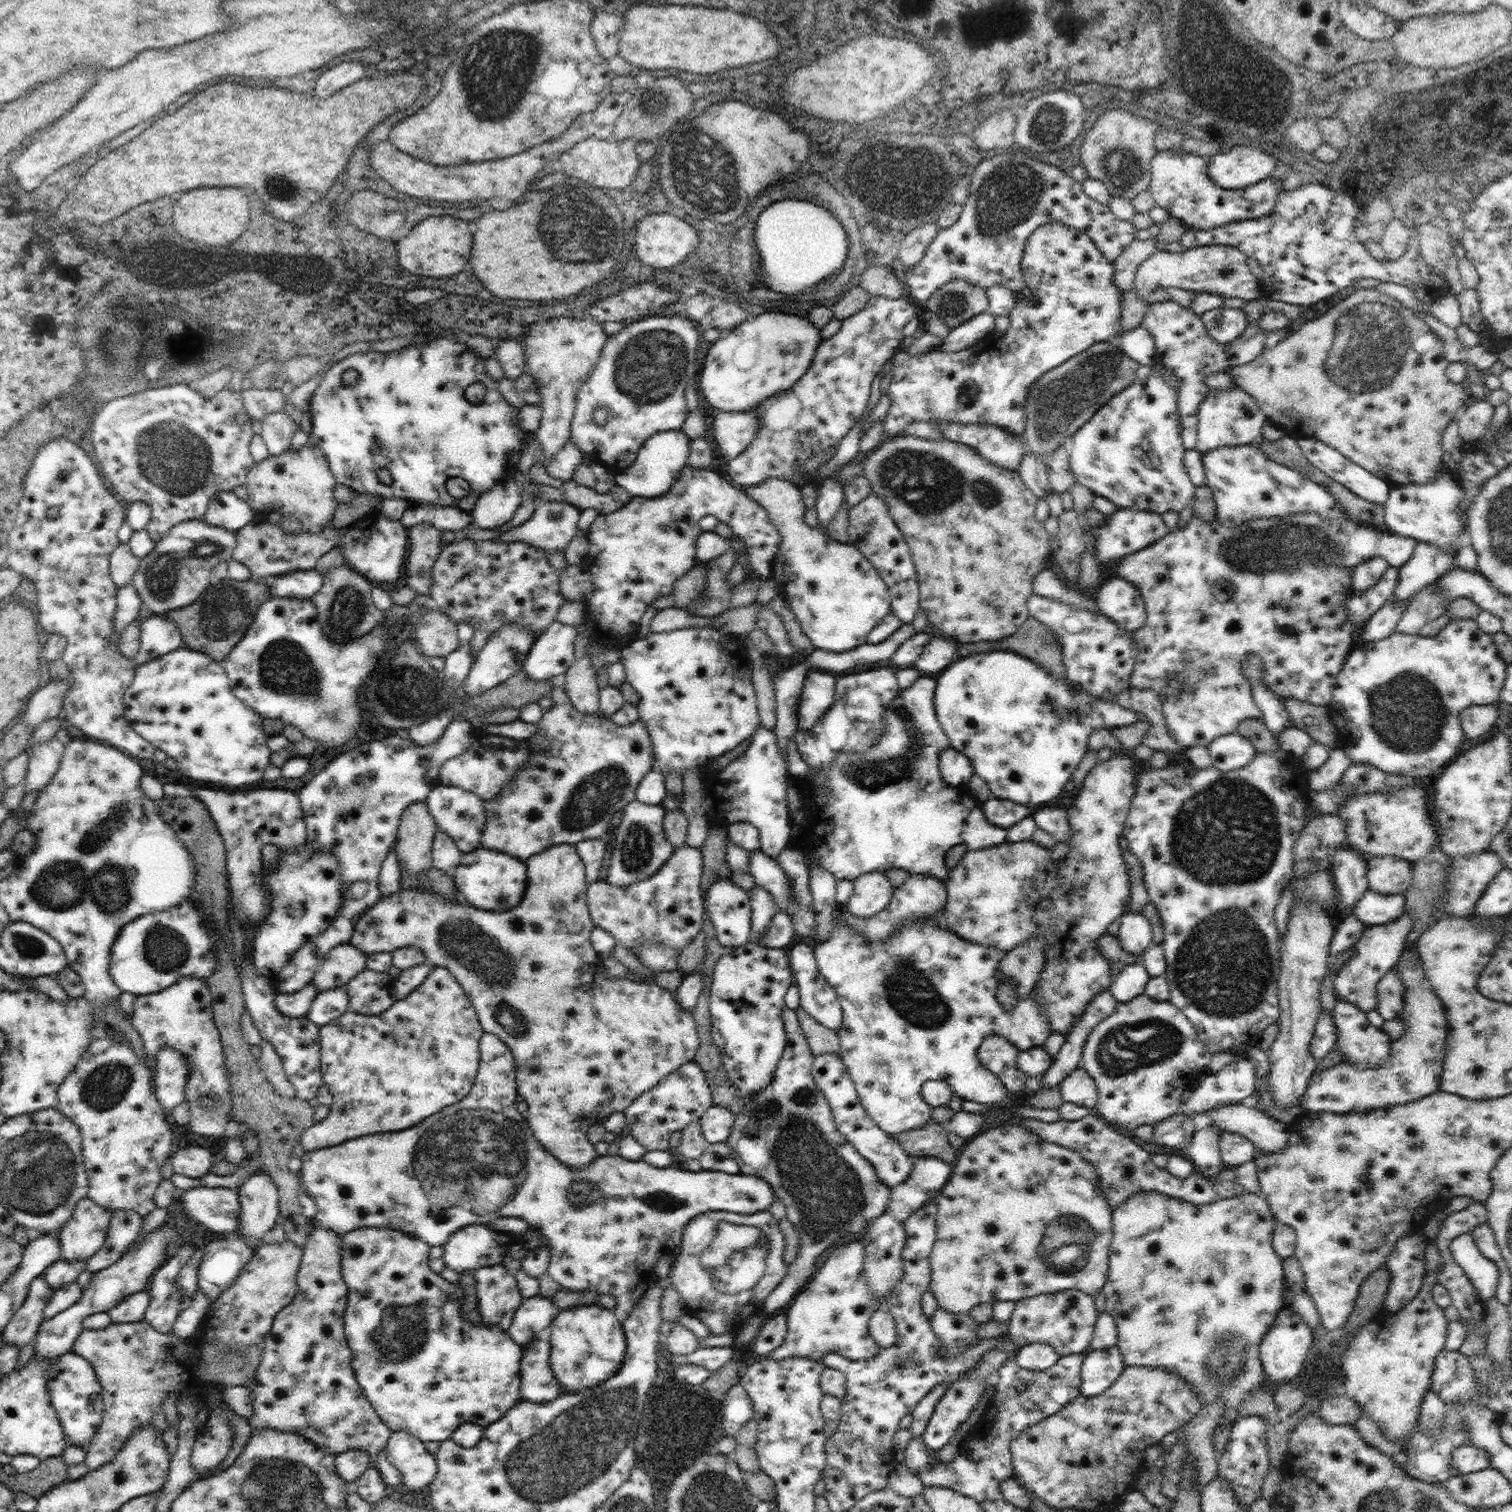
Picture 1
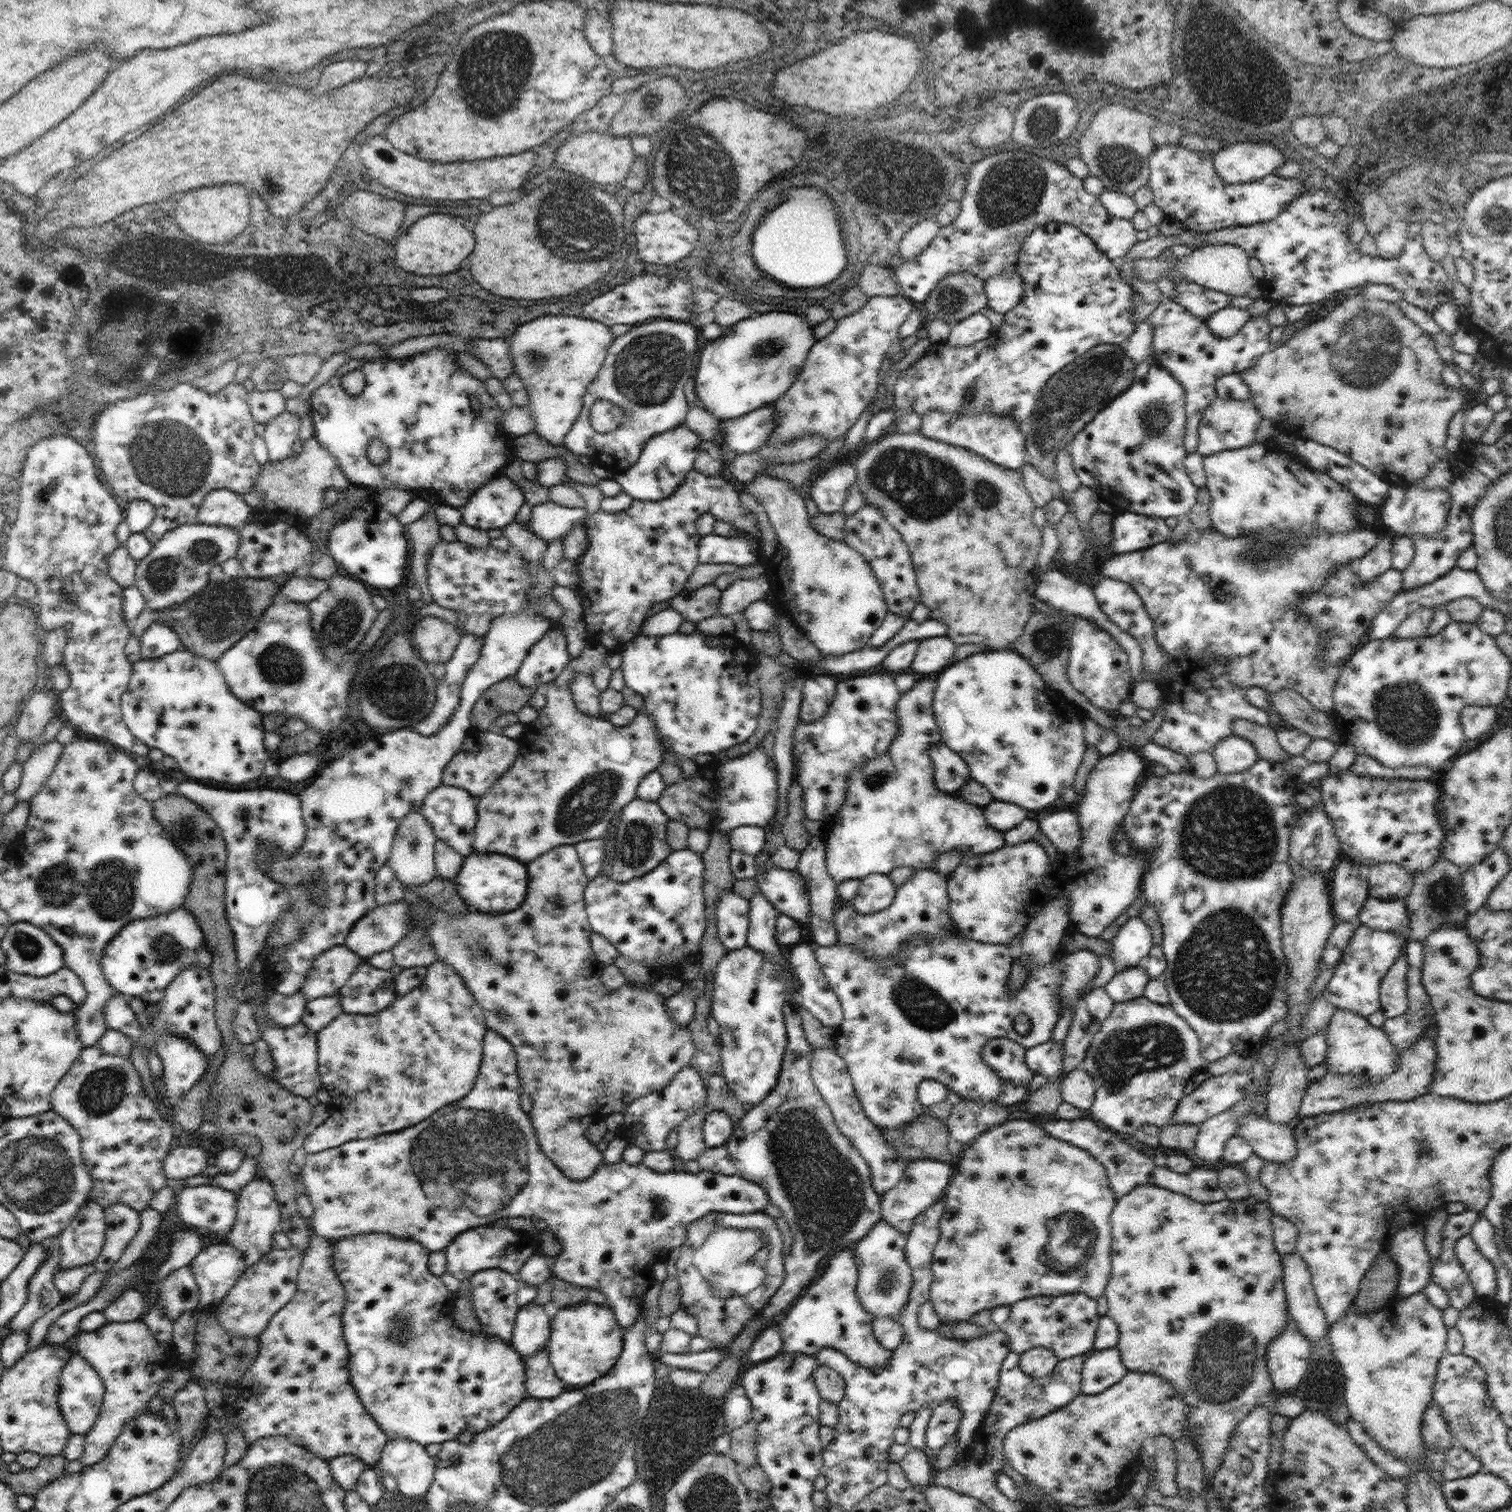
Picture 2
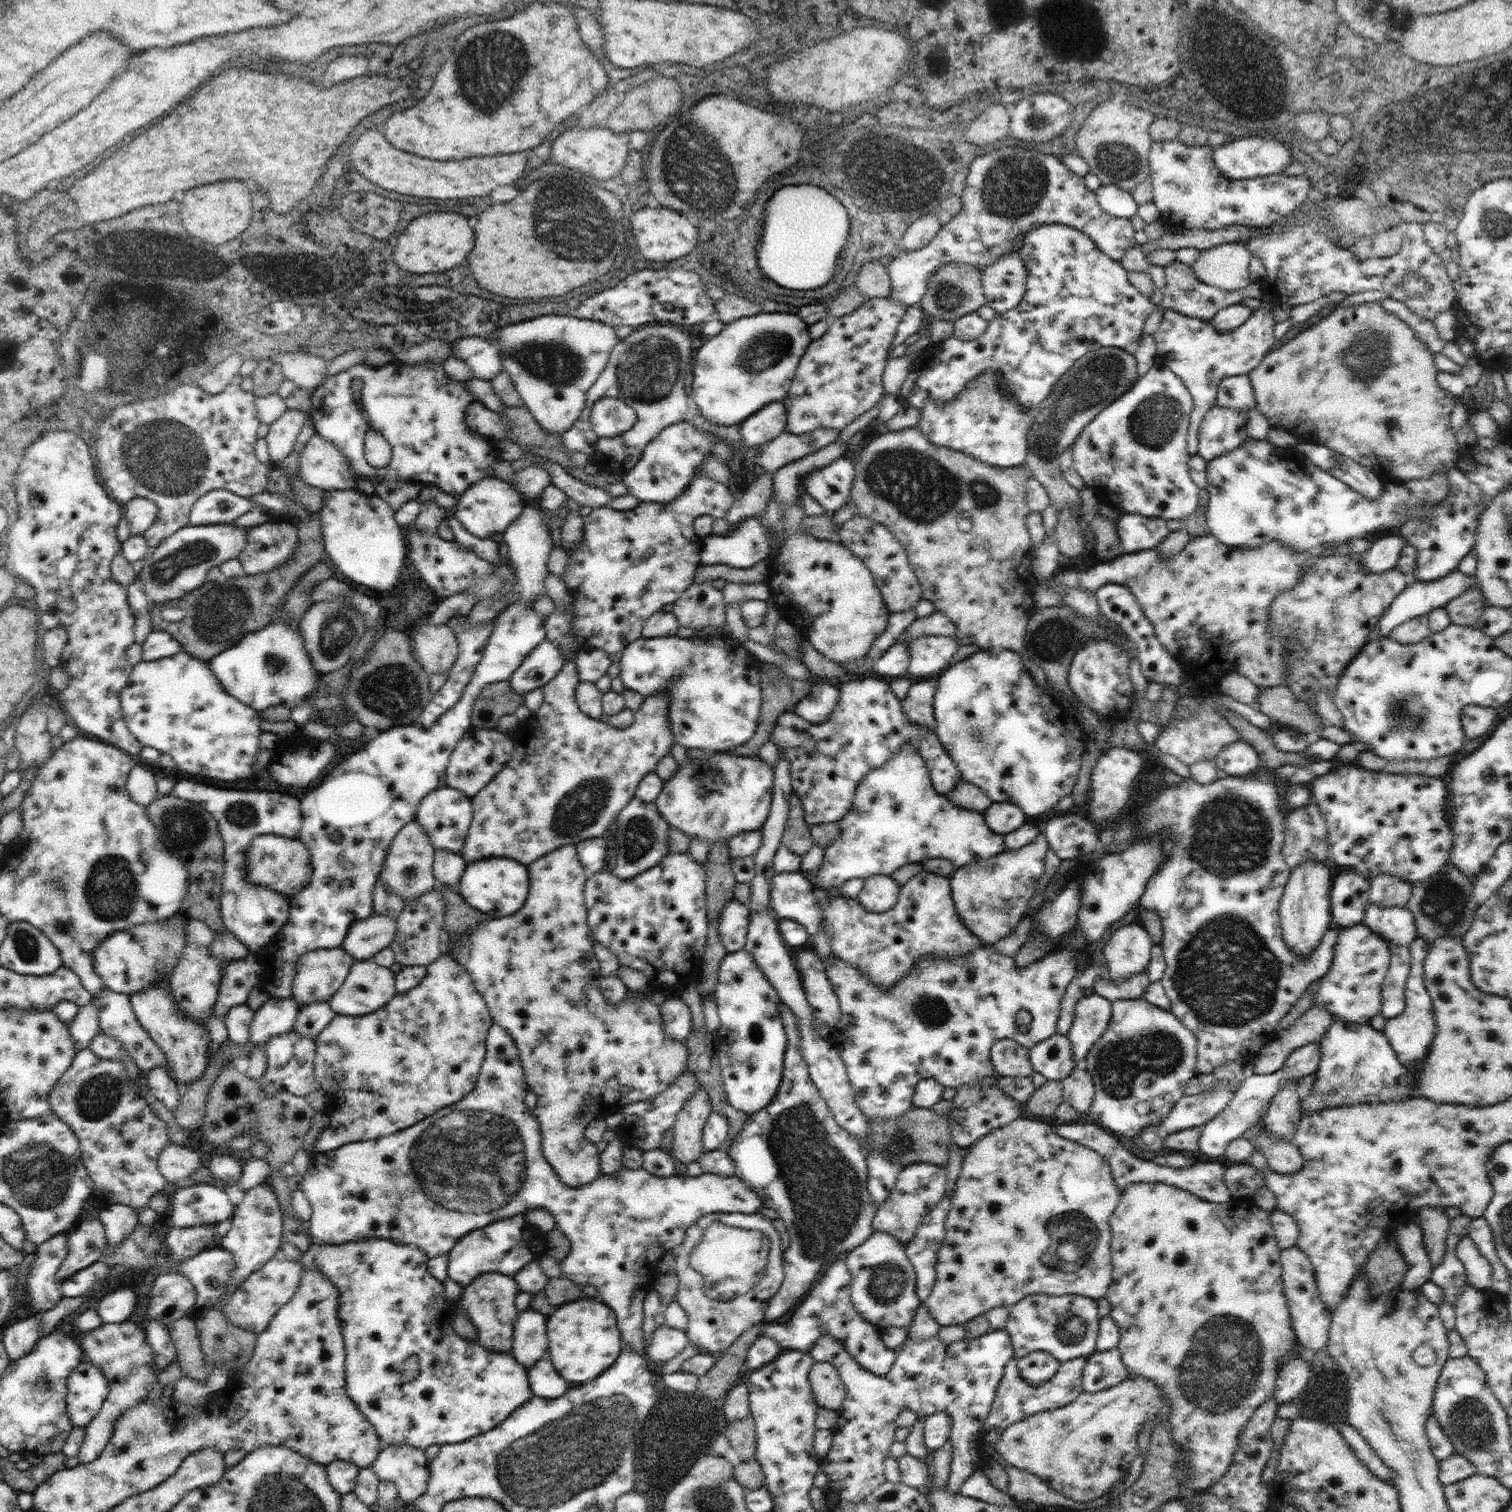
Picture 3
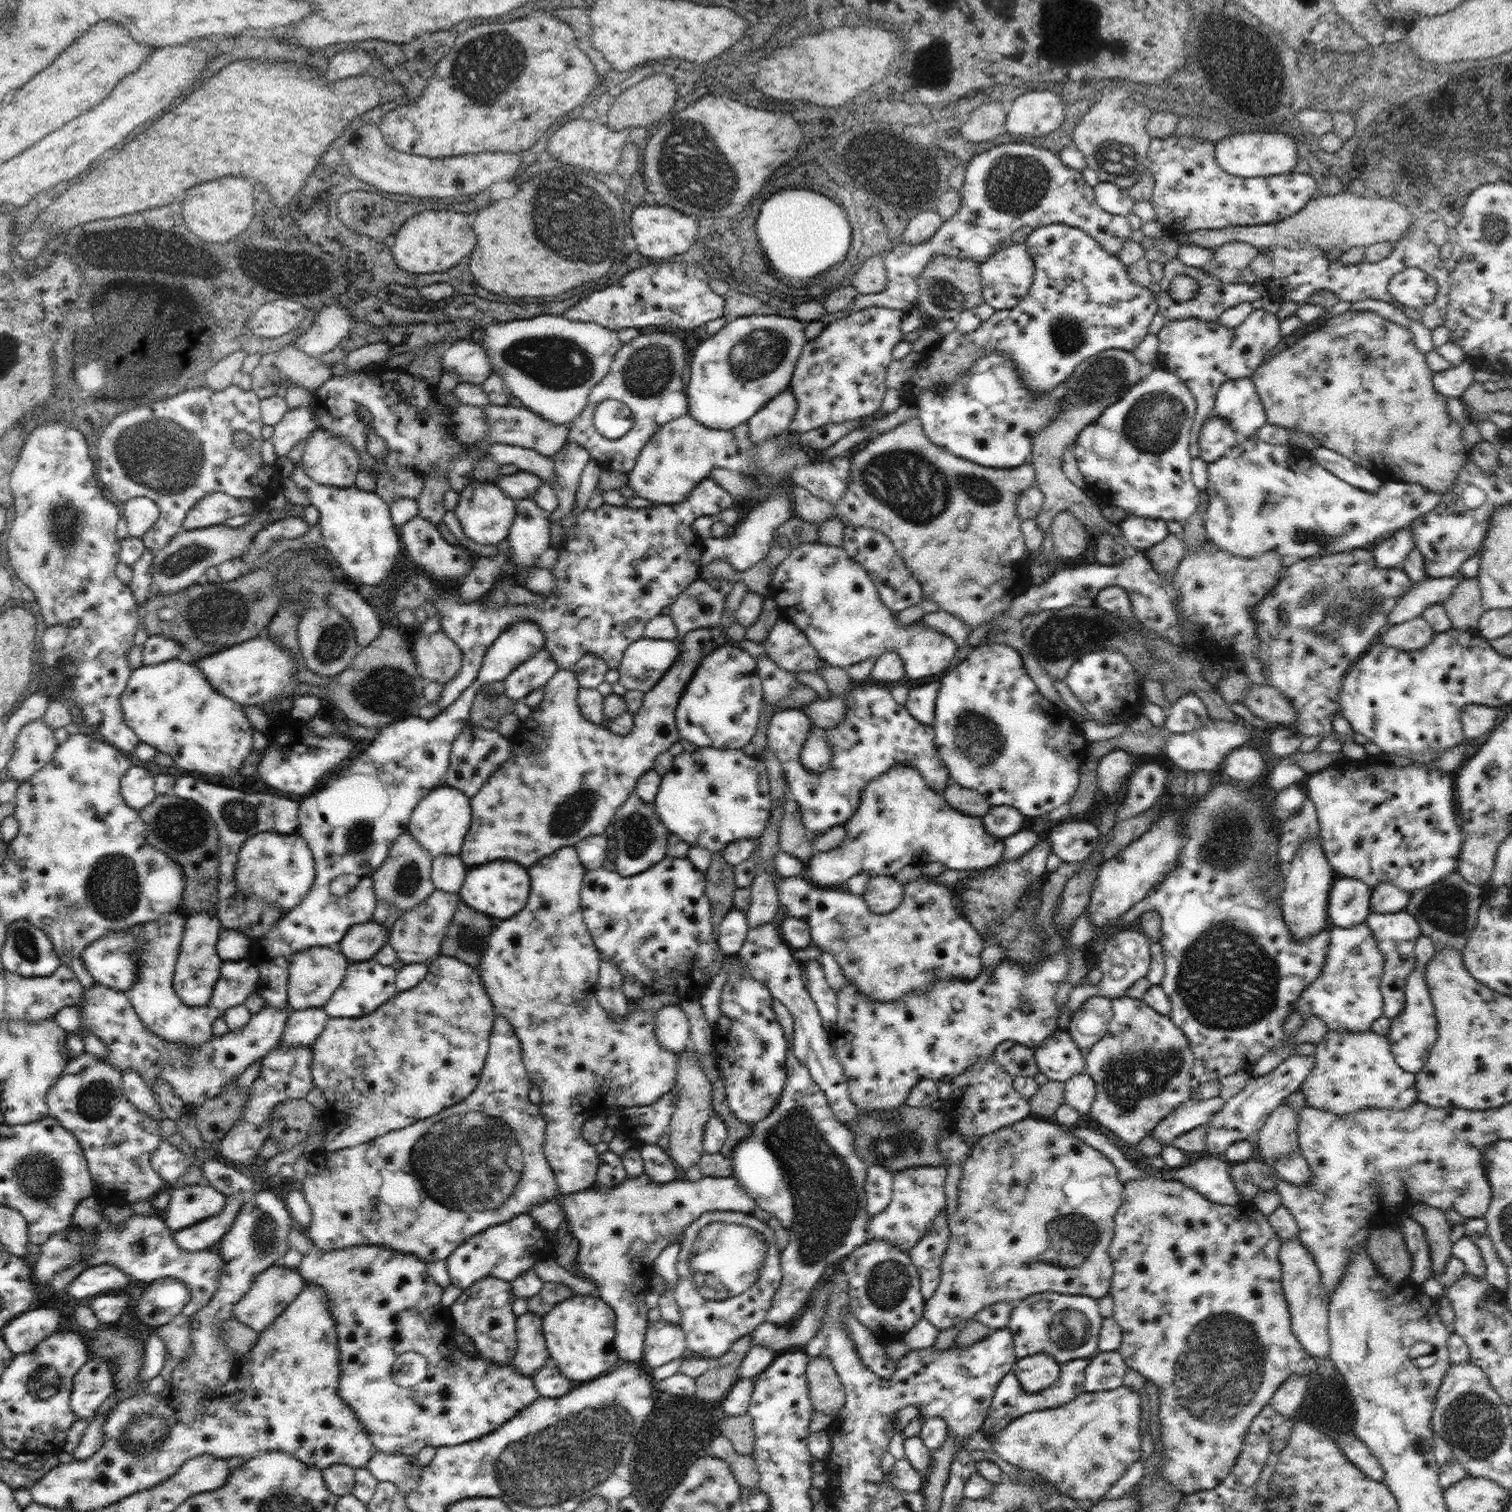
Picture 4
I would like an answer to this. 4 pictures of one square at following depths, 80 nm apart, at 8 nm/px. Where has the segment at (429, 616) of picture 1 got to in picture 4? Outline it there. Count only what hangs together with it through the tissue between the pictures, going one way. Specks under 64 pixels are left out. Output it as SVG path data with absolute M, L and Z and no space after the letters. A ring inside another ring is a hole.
M417 627L413 637L416 639L416 643L412 643L415 662L424 680L434 680L444 686L457 677L462 665L462 652L450 636L442 630L422 635Z

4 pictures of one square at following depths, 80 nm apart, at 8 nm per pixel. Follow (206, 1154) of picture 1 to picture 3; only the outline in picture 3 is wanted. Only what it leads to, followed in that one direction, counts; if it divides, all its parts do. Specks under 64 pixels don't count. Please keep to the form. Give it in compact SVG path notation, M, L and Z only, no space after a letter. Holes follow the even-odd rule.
M168 1142L166 1148L161 1150L157 1158L157 1165L160 1174L166 1182L182 1182L187 1176L196 1171L202 1163L197 1150L188 1147L176 1146Z

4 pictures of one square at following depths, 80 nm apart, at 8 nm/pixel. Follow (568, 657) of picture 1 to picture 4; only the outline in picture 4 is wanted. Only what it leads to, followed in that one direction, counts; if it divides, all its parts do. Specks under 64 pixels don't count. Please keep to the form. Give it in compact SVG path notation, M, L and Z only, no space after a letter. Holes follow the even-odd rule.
M543 646L503 680L506 696L516 701L526 699L533 690L543 687L558 670L550 650Z

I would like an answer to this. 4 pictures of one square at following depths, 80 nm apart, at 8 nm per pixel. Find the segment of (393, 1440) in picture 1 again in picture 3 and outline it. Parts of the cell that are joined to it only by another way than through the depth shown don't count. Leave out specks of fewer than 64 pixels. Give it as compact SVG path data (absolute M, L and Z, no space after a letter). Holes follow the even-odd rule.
M410 1444L383 1447L370 1467L380 1481L392 1481L405 1500L417 1499L426 1490L430 1476L424 1451Z

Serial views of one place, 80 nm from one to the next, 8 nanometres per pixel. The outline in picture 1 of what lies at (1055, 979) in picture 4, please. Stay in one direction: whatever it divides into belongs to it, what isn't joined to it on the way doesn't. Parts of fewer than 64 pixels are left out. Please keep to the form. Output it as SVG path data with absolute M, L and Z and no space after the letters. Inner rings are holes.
M936 915L919 918L919 920L911 920L911 922L899 928L896 932L893 932L893 936L889 940L879 940L878 942L869 942L857 930L848 926L845 922L836 920L831 937L827 938L826 942L818 942L814 947L814 952L818 970L835 990L843 1010L842 1024L836 1030L840 1039L838 1054L841 1056L842 1062L846 1065L848 1074L854 1082L860 1103L865 1112L876 1125L885 1130L891 1137L896 1136L896 1134L902 1134L902 1132L908 1132L908 1130L922 1128L922 1125L932 1119L933 1108L922 1099L922 1086L928 1080L945 1081L962 1101L973 1101L989 1105L1006 1100L1010 1093L1008 1093L1004 1084L979 1061L978 1049L986 1036L998 1034L1006 1037L1006 1040L1013 1042L1019 1050L1024 1051L1032 1047L1042 1046L1046 1042L1046 1038L1051 1034L1050 1021L1047 1017L1047 1012L1043 1011L1043 1002L1039 1001L1034 993L1025 996L1021 1001L1017 1002L1012 1011L1006 1012L1002 1004L996 999L996 989L1001 982L999 964L1004 952L963 939L958 936L957 932L955 933L945 928L943 921L936 919Z

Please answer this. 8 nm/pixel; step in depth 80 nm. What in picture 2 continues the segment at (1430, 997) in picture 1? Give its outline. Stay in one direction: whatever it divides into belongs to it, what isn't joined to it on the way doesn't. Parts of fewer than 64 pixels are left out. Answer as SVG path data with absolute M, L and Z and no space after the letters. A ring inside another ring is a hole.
M1435 1012L1431 1014L1429 1026L1425 1028L1420 1042L1414 1046L1409 1046L1398 1052L1398 1069L1380 1081L1370 1083L1370 1079L1362 1077L1352 1077L1352 1075L1324 1075L1317 1082L1310 1083L1305 1091L1300 1109L1299 1119L1304 1120L1306 1116L1314 1116L1323 1113L1340 1112L1348 1110L1360 1104L1378 1104L1378 1102L1406 1102L1430 1092L1430 1084L1434 1080L1436 1047L1435 1038L1437 1037L1437 1022L1435 1022Z

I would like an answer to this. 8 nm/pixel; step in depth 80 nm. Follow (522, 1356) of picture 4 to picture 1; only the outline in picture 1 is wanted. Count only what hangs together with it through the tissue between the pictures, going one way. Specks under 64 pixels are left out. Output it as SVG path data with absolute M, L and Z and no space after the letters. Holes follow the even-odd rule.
M535 1295L524 1298L516 1310L513 1323L507 1334L520 1347L528 1347L535 1338L545 1335L554 1320L552 1310L556 1308L553 1297Z

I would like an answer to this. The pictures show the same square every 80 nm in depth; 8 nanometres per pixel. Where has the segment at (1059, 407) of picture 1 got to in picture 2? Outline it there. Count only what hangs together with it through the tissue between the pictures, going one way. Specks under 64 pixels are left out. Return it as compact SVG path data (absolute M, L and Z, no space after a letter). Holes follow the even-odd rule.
M1100 343L1049 378L1031 413L1033 423L1025 437L1027 460L1042 476L1057 482L1057 452L1135 381L1136 367L1137 362L1125 353L1123 345Z

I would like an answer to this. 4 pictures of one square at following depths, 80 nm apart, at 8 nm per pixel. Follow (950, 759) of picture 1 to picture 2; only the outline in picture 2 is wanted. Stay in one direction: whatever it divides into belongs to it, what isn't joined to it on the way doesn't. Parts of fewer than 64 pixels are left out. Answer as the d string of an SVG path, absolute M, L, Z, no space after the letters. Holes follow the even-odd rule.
M942 741L930 746L929 757L934 765L934 780L942 792L957 793L971 778L967 764L958 753Z

